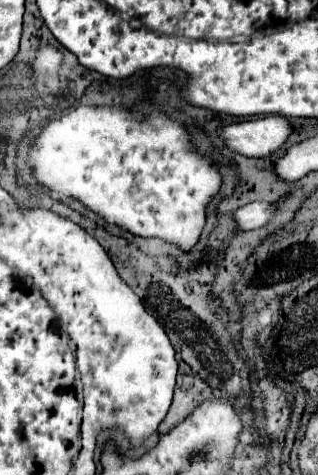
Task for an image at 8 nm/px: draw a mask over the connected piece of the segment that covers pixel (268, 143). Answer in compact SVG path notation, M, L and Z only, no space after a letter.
M270 115L254 121L234 123L222 129L226 145L248 157L266 157L280 149L292 135L292 125L286 117Z

